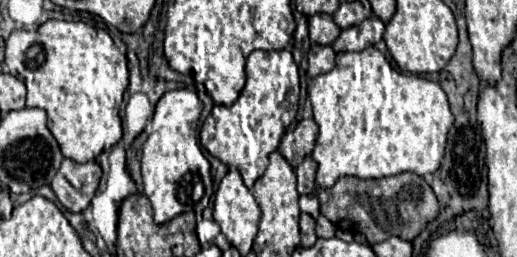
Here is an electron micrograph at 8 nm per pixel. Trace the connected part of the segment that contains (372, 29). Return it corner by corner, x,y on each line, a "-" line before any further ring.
372,16
352,28
342,30
342,34
332,44
332,48
336,52
346,52
346,50
360,52
372,44
378,44
382,40
382,34
384,34
384,22
376,16

